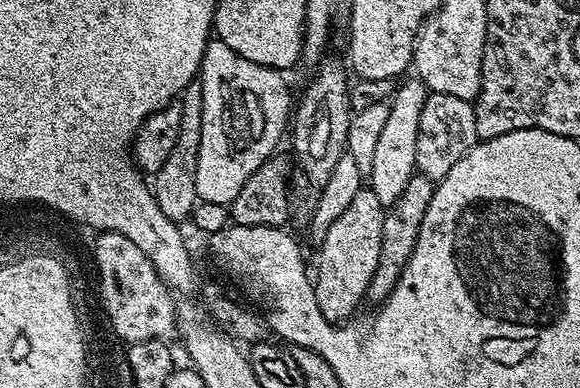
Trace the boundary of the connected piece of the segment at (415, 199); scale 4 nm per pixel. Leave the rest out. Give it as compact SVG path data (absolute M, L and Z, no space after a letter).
M414 173L412 180L408 180L400 200L396 200L396 204L392 204L386 210L384 232L380 238L380 260L377 261L376 272L372 274L370 287L366 290L366 298L374 301L374 304L381 304L390 297L408 260L412 260L412 252L420 236L420 224L424 224L424 212L428 212L428 204L432 204L435 185L436 183L428 176Z

